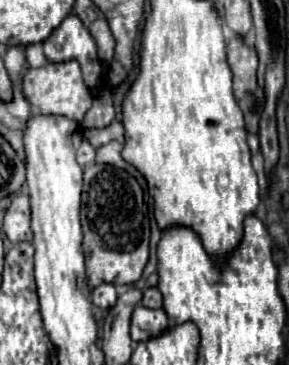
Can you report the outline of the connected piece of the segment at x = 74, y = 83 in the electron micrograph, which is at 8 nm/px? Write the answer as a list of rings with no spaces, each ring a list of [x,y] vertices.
[[[76,60],[70,62],[58,62],[58,64],[46,64],[42,68],[30,68],[24,74],[24,82],[22,82],[22,92],[24,98],[30,102],[30,106],[38,112],[38,114],[54,114],[54,116],[66,116],[70,120],[82,122],[86,112],[92,106],[92,94],[90,90],[84,86],[82,82],[82,72]]]

